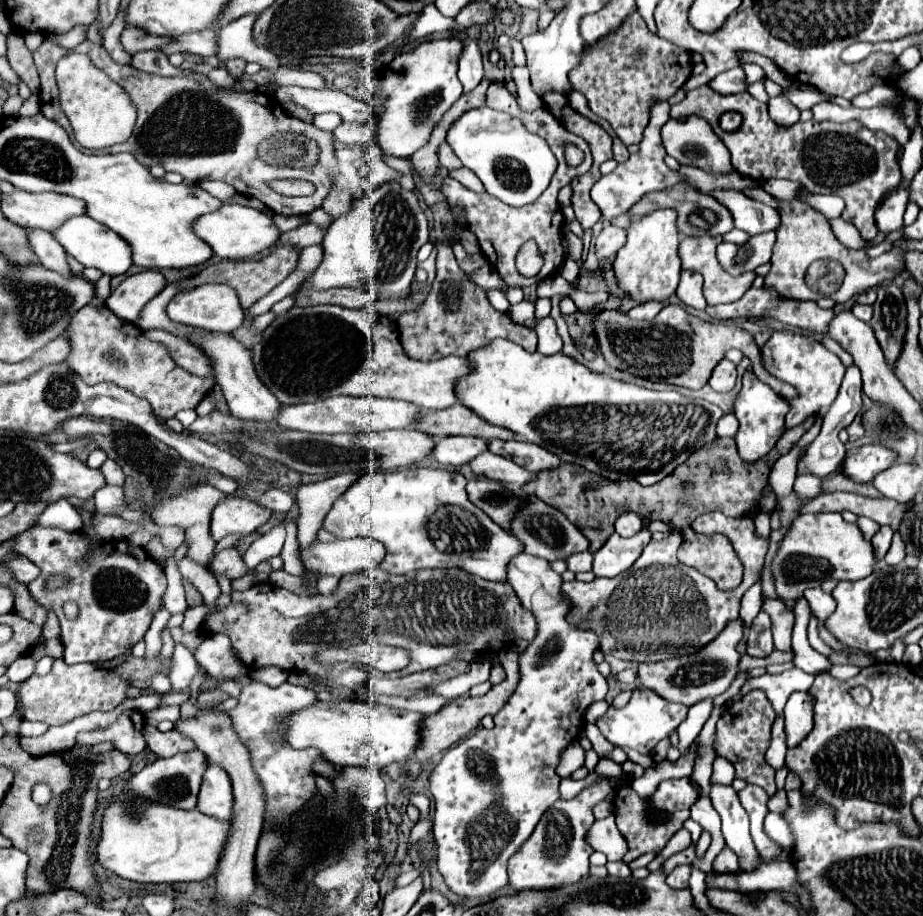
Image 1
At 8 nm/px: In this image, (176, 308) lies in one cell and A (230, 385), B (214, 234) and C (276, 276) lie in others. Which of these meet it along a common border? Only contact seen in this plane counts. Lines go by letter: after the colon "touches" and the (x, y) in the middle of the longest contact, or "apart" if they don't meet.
A: touches (220, 331)
B: apart
C: touches (219, 283)

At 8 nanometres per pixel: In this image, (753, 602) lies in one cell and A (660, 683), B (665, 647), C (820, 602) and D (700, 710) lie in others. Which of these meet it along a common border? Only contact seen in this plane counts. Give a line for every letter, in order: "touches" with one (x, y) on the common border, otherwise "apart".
A: touches (742, 623)
B: touches (743, 595)
C: apart
D: apart

